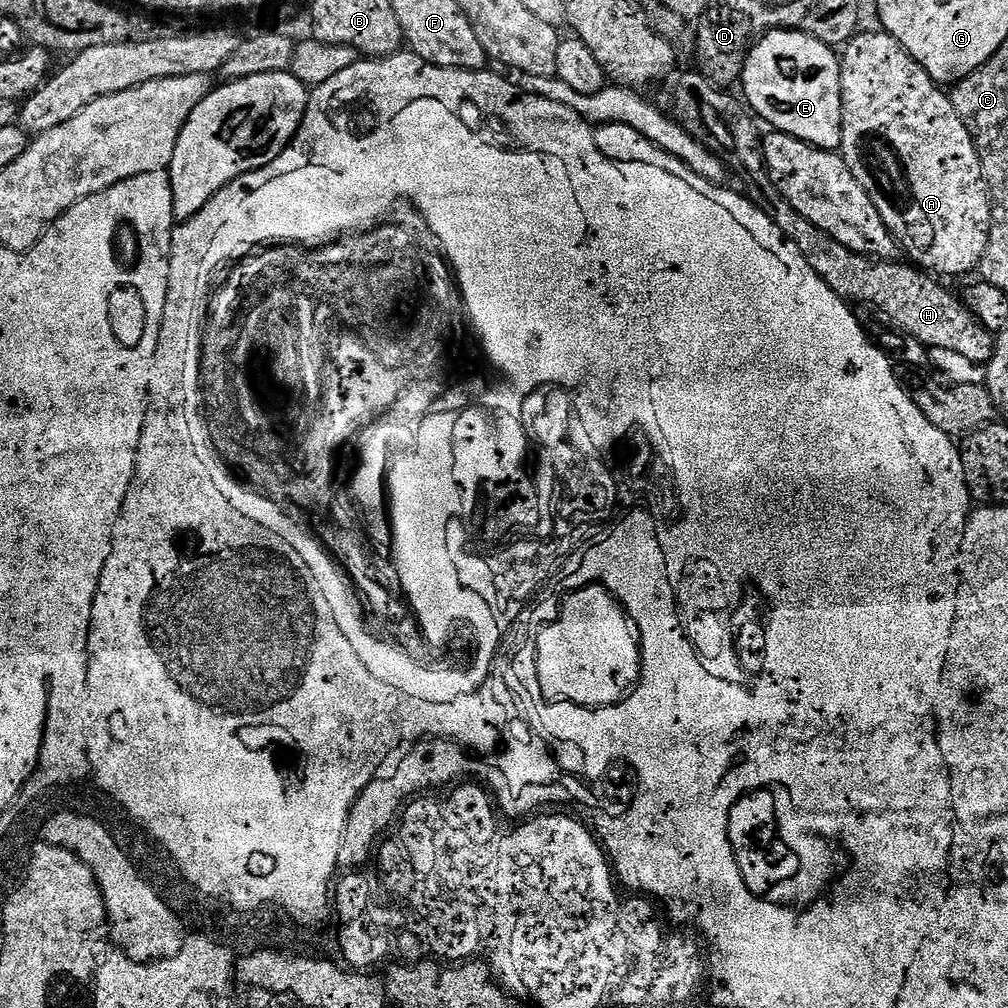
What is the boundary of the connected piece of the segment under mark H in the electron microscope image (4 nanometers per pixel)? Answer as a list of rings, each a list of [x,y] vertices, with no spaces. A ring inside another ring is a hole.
[[[699,71],[682,72],[673,75],[663,85],[668,94],[666,108],[672,119],[679,121],[685,119],[684,100],[690,99],[692,92],[696,92],[696,112],[700,115],[701,126],[708,131],[707,139],[726,157],[729,169],[736,171],[737,168],[744,175],[744,180],[748,183],[746,189],[748,199],[754,204],[759,204],[764,213],[776,223],[778,230],[782,230],[787,240],[792,240],[794,246],[798,246],[806,261],[814,268],[814,274],[822,277],[826,286],[830,286],[836,294],[851,303],[874,304],[891,319],[889,321],[899,331],[911,339],[922,342],[930,350],[936,348],[953,351],[954,354],[959,354],[962,358],[981,366],[989,363],[995,347],[995,335],[976,319],[965,301],[961,299],[959,301],[941,285],[943,283],[935,275],[911,263],[908,265],[873,260],[858,254],[842,246],[842,242],[834,242],[834,238],[830,238],[830,234],[814,226],[814,222],[802,218],[802,214],[798,214],[798,210],[794,210],[794,206],[790,206],[790,202],[782,198],[778,186],[774,186],[768,174],[761,125],[747,103],[739,95],[731,96],[728,93],[731,91],[713,84]]]

